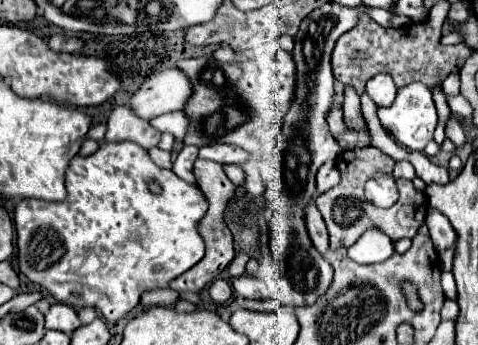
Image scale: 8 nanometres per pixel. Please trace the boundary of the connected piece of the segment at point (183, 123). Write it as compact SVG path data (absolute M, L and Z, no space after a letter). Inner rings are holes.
M176 111L176 113L164 113L160 117L152 119L152 125L162 131L162 133L172 133L176 140L181 141L187 133L189 119L184 111Z

